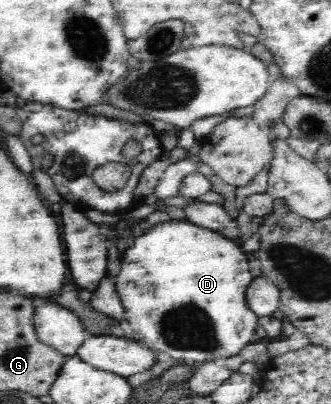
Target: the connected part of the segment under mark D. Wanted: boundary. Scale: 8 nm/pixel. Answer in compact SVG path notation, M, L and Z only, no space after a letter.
M168 218L168 220L152 224L146 231L136 236L130 243L130 246L126 248L120 261L122 268L120 268L120 274L116 277L115 287L125 310L125 320L130 323L138 340L144 346L158 352L161 356L165 355L167 358L176 358L176 360L185 360L186 362L210 362L210 360L226 359L229 356L234 356L248 344L257 340L255 331L259 318L254 311L250 310L245 297L246 288L253 280L249 268L251 256L244 251L242 246L234 243L234 240L226 238L226 235L222 235L222 232L212 231L188 220Z

